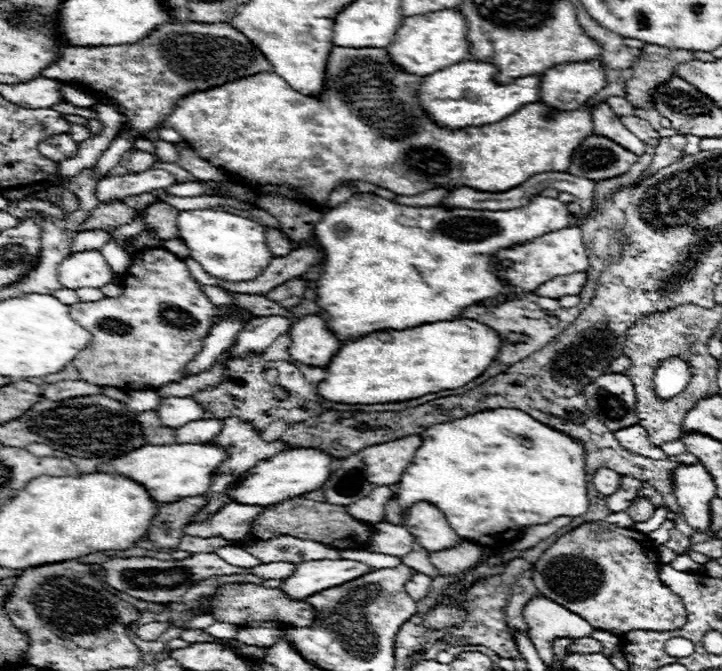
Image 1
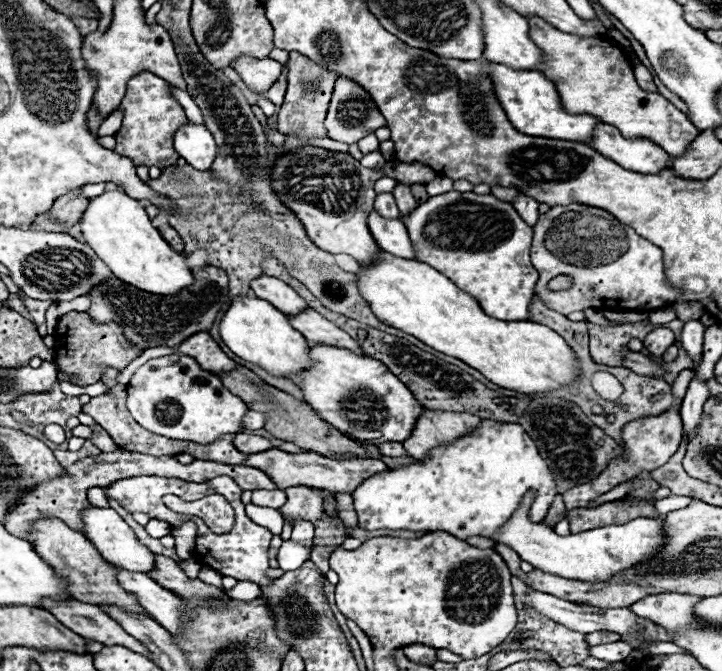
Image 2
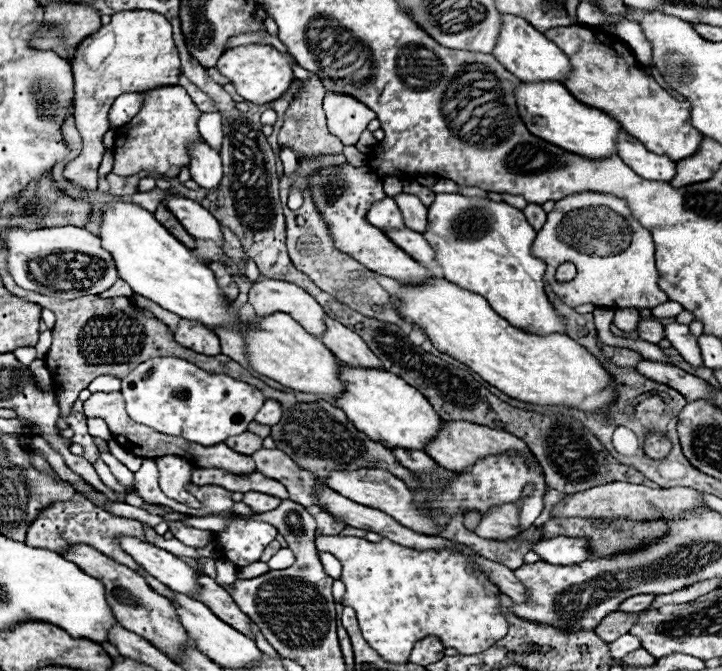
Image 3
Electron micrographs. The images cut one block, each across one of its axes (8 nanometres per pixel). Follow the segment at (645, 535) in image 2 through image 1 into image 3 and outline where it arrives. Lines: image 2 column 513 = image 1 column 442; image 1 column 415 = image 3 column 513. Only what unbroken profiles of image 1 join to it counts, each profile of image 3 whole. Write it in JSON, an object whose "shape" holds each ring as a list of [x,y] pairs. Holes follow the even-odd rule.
{"shape":[[[500,504],[492,506],[476,526],[476,534],[488,540],[506,540],[520,534],[518,526],[518,504]]]}

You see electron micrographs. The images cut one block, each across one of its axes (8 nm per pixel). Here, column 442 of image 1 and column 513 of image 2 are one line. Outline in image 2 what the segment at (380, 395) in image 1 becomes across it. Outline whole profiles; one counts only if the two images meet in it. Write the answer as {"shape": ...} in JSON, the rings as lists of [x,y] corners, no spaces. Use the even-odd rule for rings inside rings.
{"shape":[[[380,250],[376,260],[370,266],[362,266],[356,278],[360,294],[378,320],[466,362],[502,388],[522,394],[548,392],[570,384],[578,374],[574,352],[562,336],[530,320],[506,322],[486,316],[472,296],[458,290],[428,264]]]}

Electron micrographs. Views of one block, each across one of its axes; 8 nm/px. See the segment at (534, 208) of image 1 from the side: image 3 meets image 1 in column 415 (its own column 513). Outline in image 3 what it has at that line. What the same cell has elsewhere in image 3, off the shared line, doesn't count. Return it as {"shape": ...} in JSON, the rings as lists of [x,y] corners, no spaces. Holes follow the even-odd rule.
{"shape":[[[436,194],[436,200],[428,208],[428,230],[424,232],[424,238],[436,248],[436,262],[442,266],[444,278],[464,290],[484,296],[490,302],[490,306],[514,328],[542,336],[566,332],[564,318],[554,310],[544,292],[546,264],[530,254],[536,232],[526,222],[522,210],[506,202],[492,202],[488,198],[468,198],[462,194]]]}

